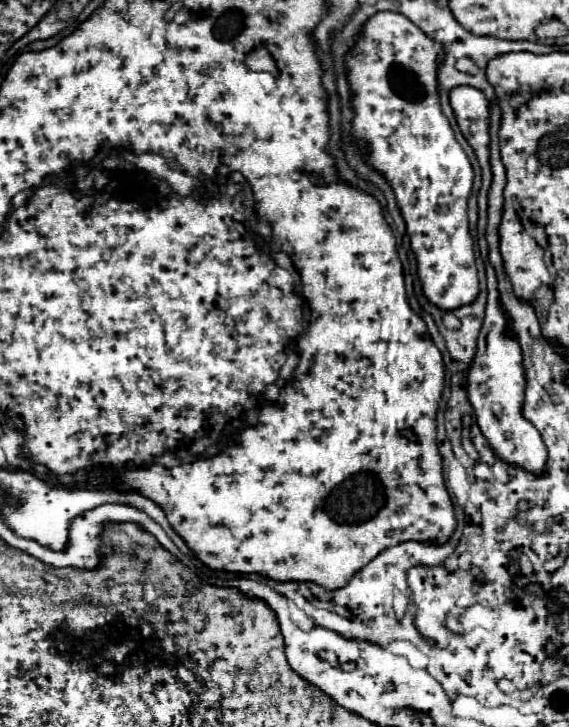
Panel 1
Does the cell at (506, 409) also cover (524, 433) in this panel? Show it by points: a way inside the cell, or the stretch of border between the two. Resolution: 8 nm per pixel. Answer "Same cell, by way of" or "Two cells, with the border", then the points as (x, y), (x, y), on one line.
Same cell, by way of (512, 417)

